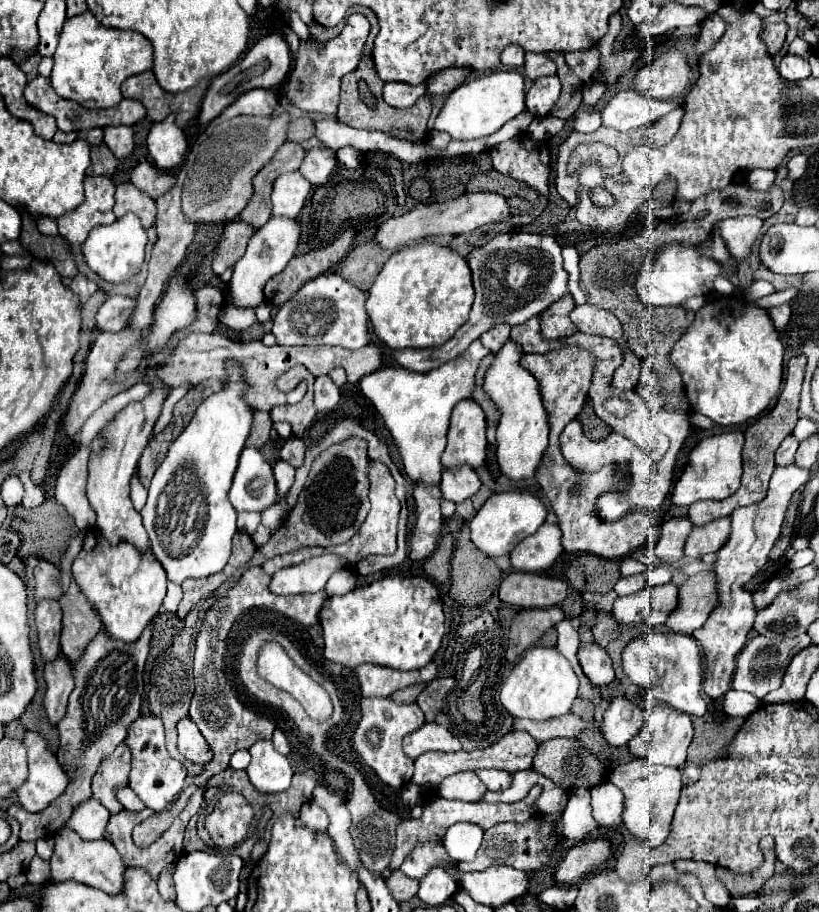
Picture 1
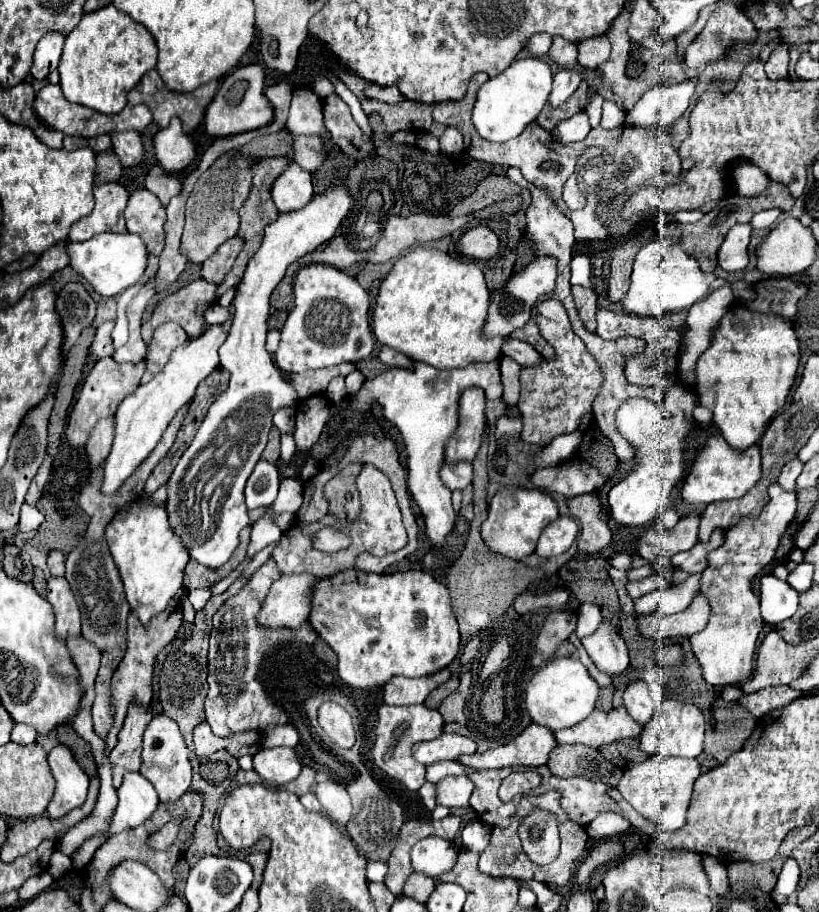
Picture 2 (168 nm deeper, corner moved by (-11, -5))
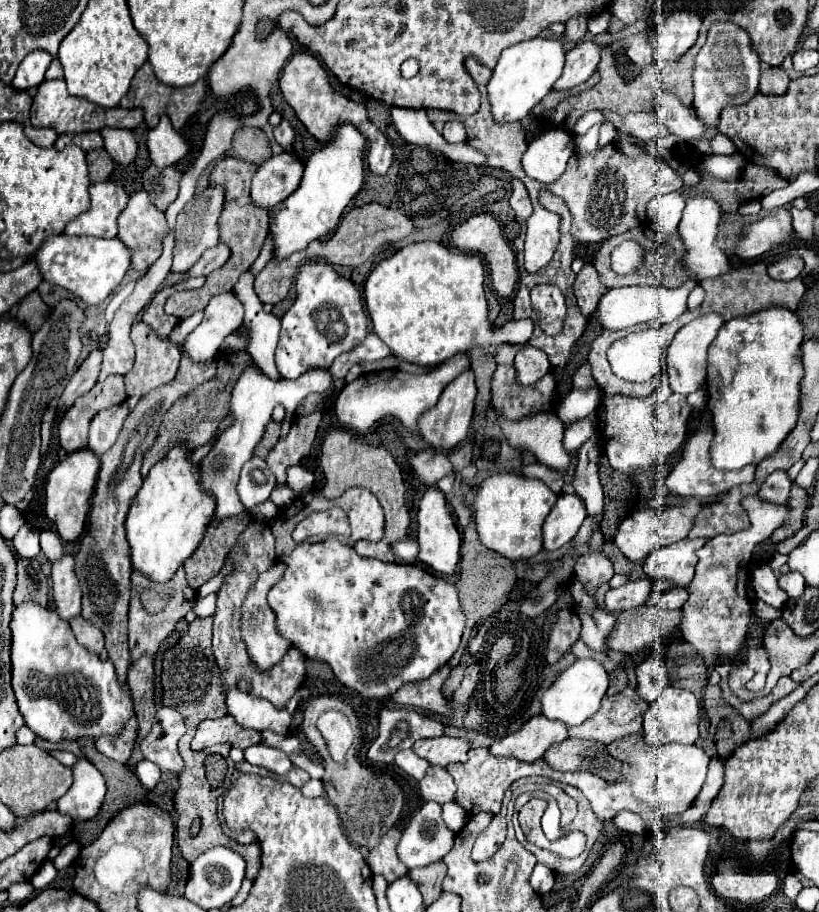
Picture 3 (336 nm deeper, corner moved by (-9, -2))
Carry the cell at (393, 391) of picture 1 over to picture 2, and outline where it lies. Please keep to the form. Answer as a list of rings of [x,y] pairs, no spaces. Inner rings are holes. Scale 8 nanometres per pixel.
[[[415,362],[411,368],[389,368],[383,374],[379,374],[373,380],[367,380],[363,384],[363,388],[351,396],[351,406],[365,412],[369,410],[371,402],[377,400],[377,404],[383,408],[385,418],[397,426],[397,430],[401,432],[403,440],[405,440],[405,448],[407,448],[407,484],[409,484],[409,492],[413,496],[413,500],[419,504],[423,516],[425,516],[425,524],[427,524],[427,536],[431,540],[433,546],[447,546],[447,534],[453,530],[455,524],[455,512],[451,506],[451,490],[447,486],[443,486],[439,470],[445,462],[445,446],[449,442],[449,438],[453,436],[453,432],[457,430],[457,422],[459,422],[459,400],[465,388],[481,388],[485,390],[485,396],[489,400],[497,400],[503,394],[503,384],[501,384],[501,362],[473,362],[467,368],[453,368],[453,370],[439,370],[433,368],[429,364],[423,362]]]

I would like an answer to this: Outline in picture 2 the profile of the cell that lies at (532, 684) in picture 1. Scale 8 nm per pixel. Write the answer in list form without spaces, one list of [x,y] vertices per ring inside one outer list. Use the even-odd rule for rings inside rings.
[[[567,656],[567,658],[553,658],[543,668],[539,668],[533,674],[533,678],[527,682],[523,700],[535,724],[543,724],[551,730],[557,730],[557,728],[569,728],[585,720],[595,708],[597,694],[599,686],[589,676],[587,668],[579,662],[577,656]]]

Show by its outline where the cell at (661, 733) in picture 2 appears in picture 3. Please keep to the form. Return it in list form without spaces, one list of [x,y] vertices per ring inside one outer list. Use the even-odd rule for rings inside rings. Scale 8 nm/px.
[[[667,685],[661,695],[649,705],[645,719],[643,719],[643,727],[645,727],[645,739],[647,743],[653,745],[663,745],[663,743],[695,743],[699,737],[699,701],[697,697],[681,687],[673,687]]]

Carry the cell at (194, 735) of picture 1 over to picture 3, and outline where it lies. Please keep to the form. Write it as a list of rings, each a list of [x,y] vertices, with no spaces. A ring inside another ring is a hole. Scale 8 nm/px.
[[[227,715],[223,719],[199,723],[199,729],[197,729],[197,735],[191,743],[191,749],[203,751],[203,749],[217,745],[217,743],[231,743],[239,749],[247,749],[249,745],[255,745],[259,741],[261,741],[259,731],[245,729],[245,727],[237,725],[231,715]]]

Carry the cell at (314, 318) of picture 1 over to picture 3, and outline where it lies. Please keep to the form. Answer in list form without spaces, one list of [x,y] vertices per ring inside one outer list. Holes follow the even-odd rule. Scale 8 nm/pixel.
[[[305,261],[295,281],[297,299],[281,319],[275,363],[285,379],[297,379],[309,369],[329,369],[333,359],[351,351],[369,331],[361,293],[325,261]]]

